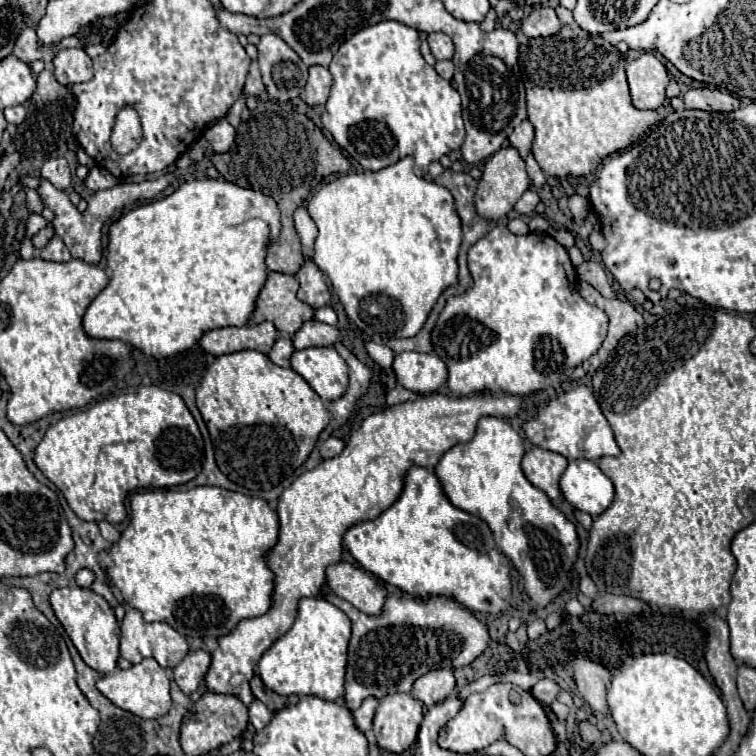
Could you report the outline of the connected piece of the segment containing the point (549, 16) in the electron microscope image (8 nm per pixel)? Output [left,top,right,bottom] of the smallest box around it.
[520,6,562,38]

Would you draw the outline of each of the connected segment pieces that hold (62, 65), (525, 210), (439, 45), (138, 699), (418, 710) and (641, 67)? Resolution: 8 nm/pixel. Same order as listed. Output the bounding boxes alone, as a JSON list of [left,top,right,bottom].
[[52,48,92,86],[514,190,540,214],[428,32,454,60],[96,658,172,720],[374,694,422,754],[626,52,670,110]]

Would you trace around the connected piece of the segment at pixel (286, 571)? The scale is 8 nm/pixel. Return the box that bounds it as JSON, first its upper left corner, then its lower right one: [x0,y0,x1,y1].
[202,392,522,706]

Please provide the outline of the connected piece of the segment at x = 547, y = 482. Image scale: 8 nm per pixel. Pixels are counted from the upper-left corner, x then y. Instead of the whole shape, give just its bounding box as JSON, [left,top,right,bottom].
[522,446,568,500]

